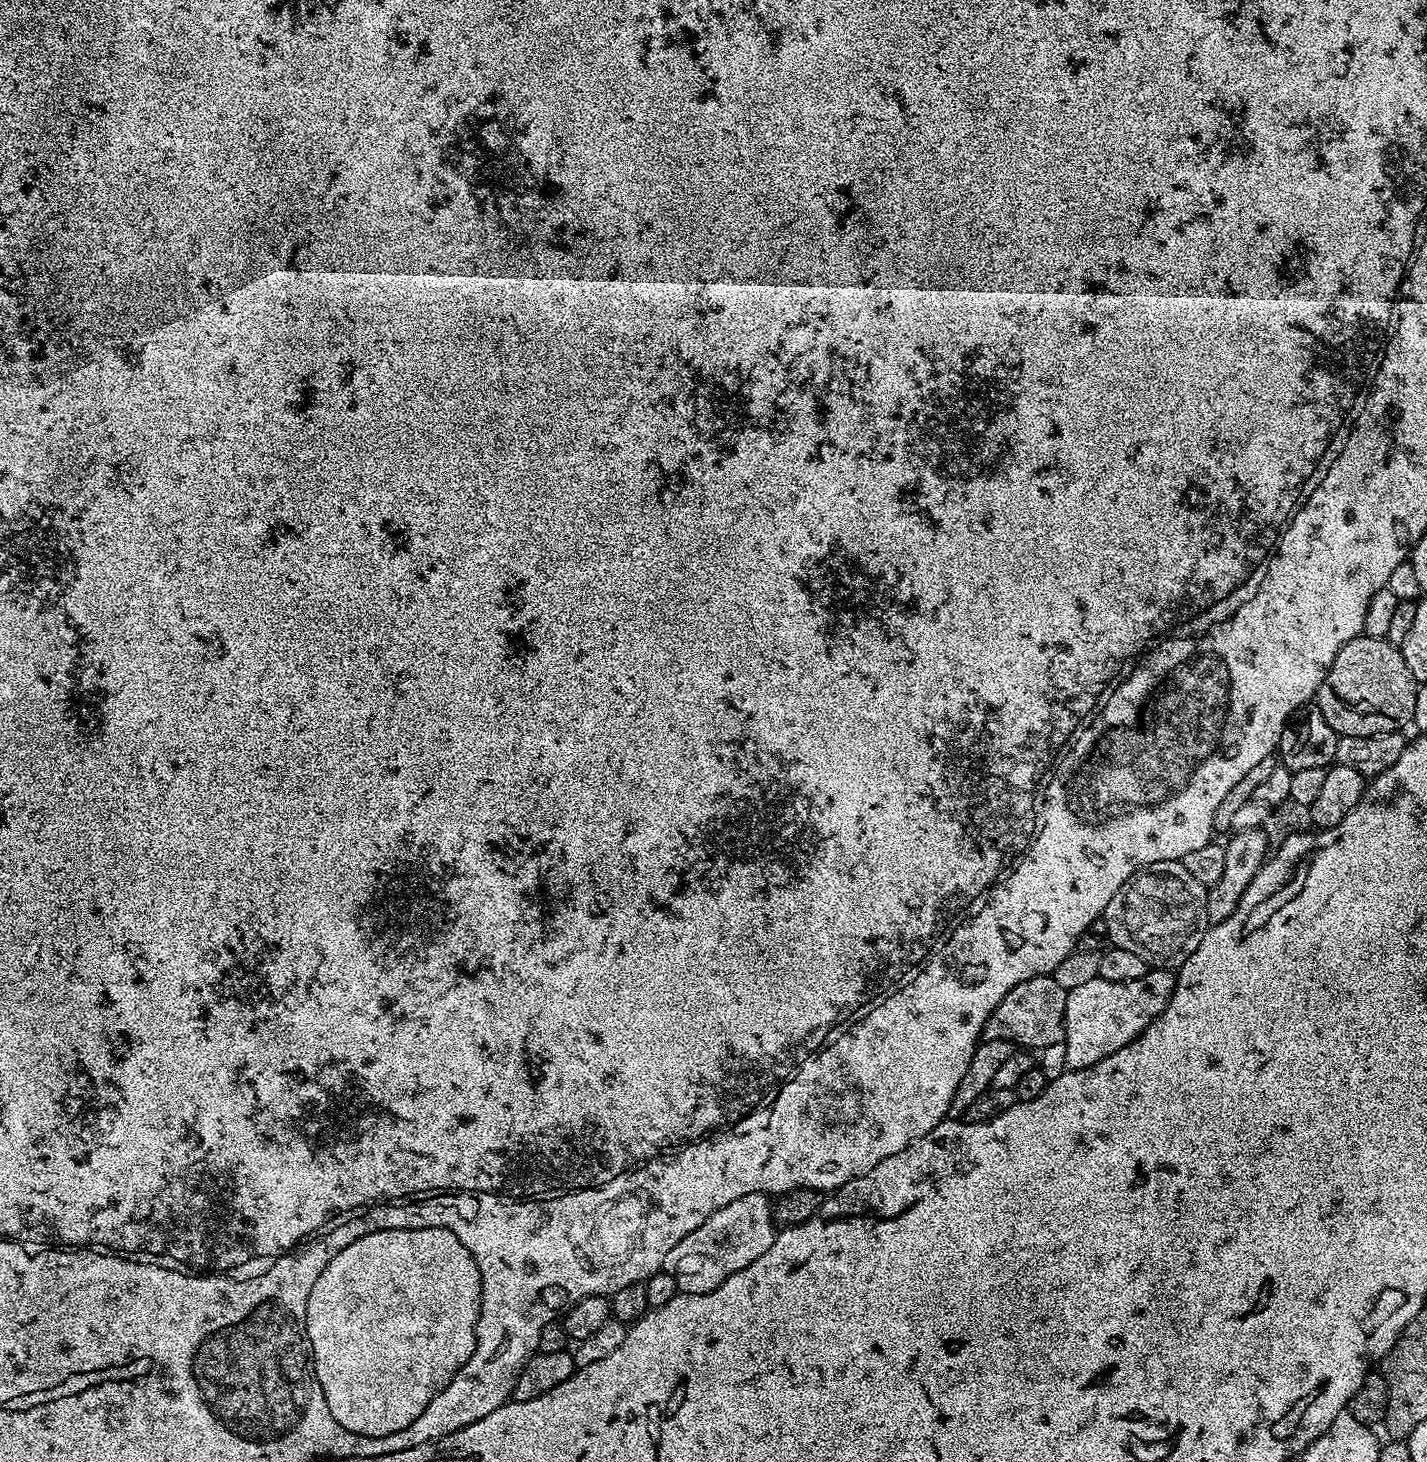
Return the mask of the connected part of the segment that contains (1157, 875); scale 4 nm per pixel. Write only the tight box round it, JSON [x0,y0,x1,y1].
[1102,860,1210,970]

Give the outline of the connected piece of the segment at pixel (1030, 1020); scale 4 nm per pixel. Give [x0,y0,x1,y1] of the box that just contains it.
[984,974,1067,1050]

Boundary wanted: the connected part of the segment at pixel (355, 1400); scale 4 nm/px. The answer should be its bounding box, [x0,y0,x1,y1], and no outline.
[306,1228,480,1438]

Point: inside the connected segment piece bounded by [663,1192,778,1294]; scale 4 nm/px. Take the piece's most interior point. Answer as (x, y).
(731, 1238)

